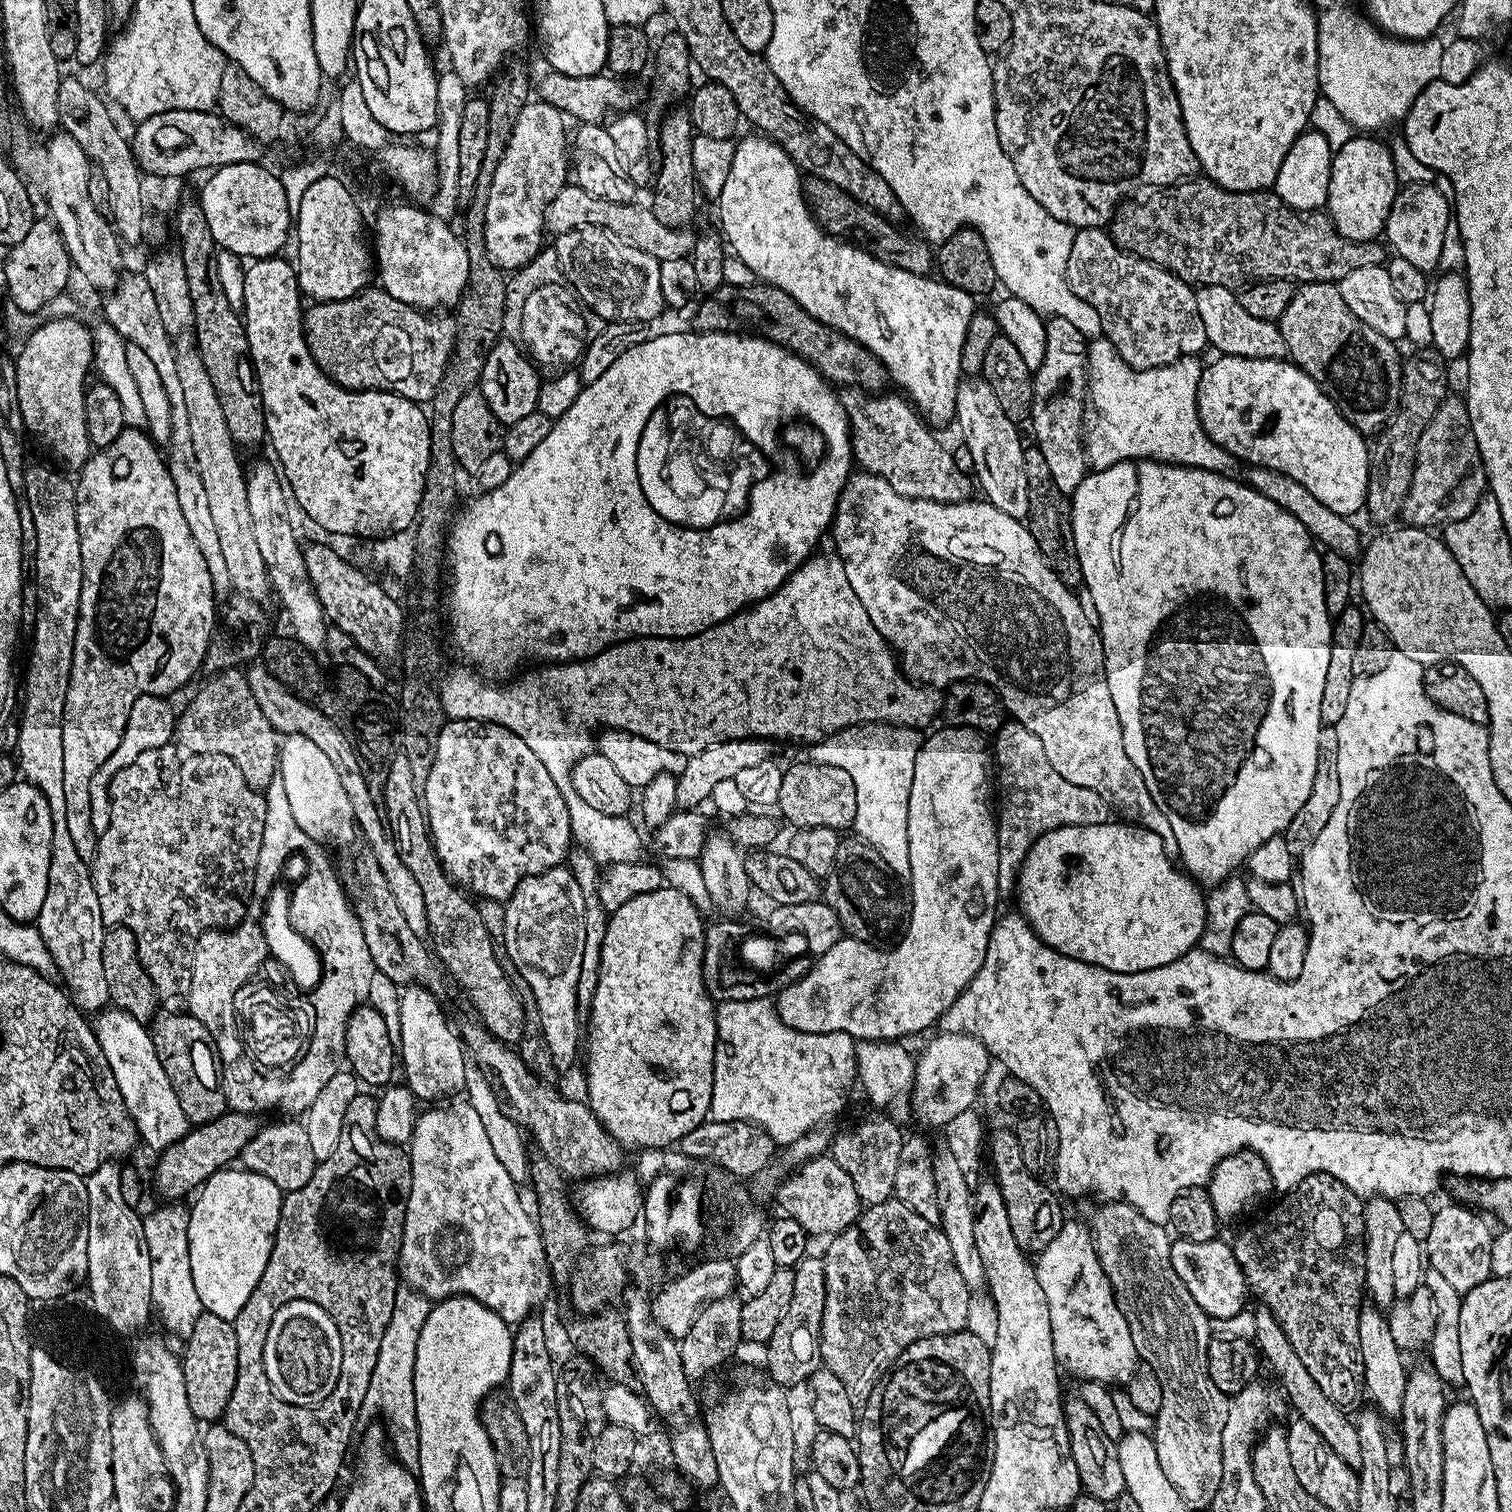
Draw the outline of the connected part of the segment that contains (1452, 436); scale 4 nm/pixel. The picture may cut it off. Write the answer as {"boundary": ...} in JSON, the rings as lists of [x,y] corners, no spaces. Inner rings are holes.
{"boundary":[[[1450,394],[1438,406],[1432,421],[1422,430],[1422,438],[1418,438],[1416,447],[1416,469],[1412,475],[1410,486],[1404,503],[1402,505],[1402,520],[1405,525],[1414,528],[1431,529],[1432,524],[1443,526],[1453,524],[1478,506],[1478,502],[1486,495],[1486,477],[1484,474],[1484,463],[1478,450],[1478,442],[1474,438],[1474,430],[1470,426],[1468,417],[1468,405],[1463,399],[1460,400],[1456,394]]]}

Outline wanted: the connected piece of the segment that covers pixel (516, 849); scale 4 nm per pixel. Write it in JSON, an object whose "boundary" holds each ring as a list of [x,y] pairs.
{"boundary":[[[448,718],[442,726],[433,750],[433,766],[425,782],[422,807],[436,859],[448,879],[473,897],[506,902],[521,880],[561,867],[567,861],[574,844],[570,810],[554,778],[550,778],[550,770],[542,766],[528,741],[491,720],[471,719]]]}

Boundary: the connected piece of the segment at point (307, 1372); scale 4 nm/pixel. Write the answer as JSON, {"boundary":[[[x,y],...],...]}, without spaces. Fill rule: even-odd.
{"boundary":[[[292,1300],[281,1306],[271,1320],[263,1347],[267,1380],[287,1404],[315,1407],[329,1397],[341,1373],[342,1342],[334,1320],[309,1300]]]}

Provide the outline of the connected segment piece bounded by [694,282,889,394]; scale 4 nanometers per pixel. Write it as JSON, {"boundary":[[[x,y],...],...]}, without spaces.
{"boundary":[[[757,282],[750,286],[734,286],[724,283],[717,292],[701,299],[695,308],[695,331],[758,335],[764,340],[782,346],[788,352],[793,352],[796,356],[801,356],[825,380],[833,385],[840,384],[841,389],[862,388],[869,394],[876,394],[883,389],[880,388],[883,384],[889,383],[884,363],[874,354],[870,354],[866,346],[818,322],[818,318],[802,310],[802,306],[798,306],[798,302],[794,302],[794,298],[786,294],[786,290],[773,284]]]}

